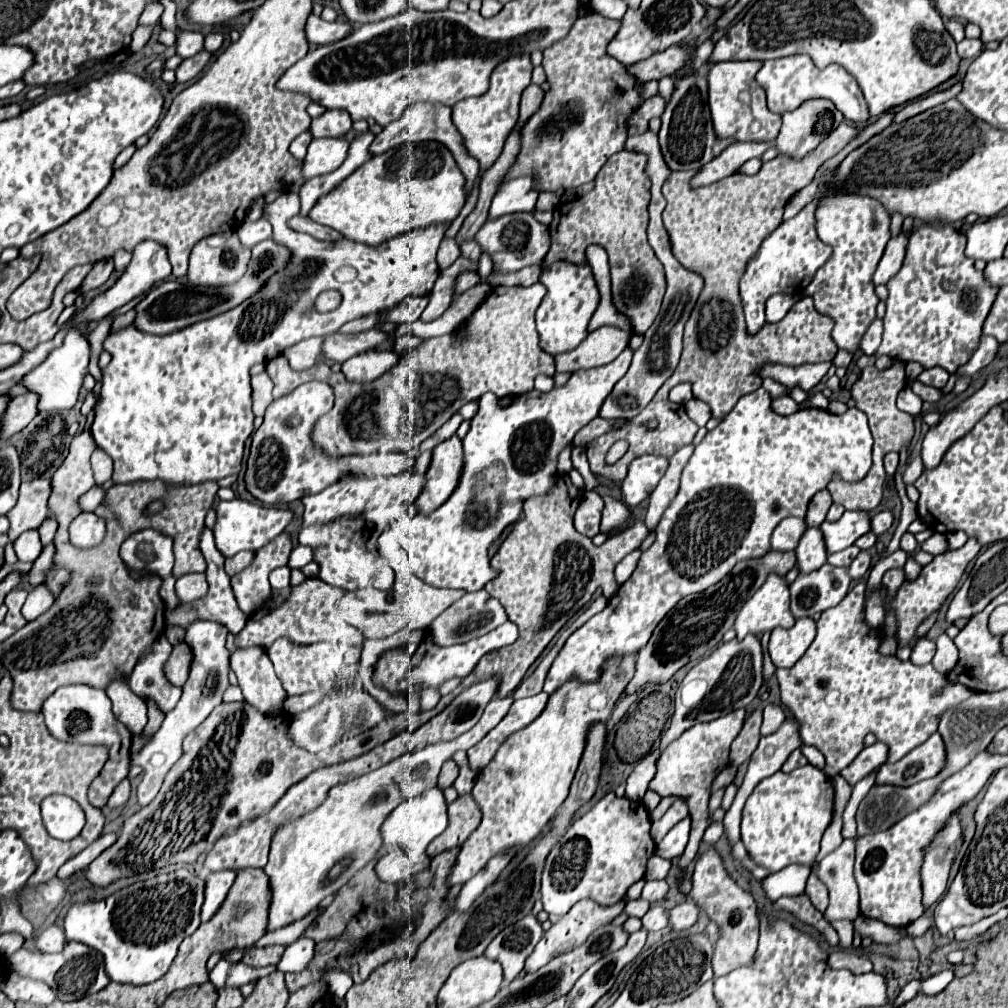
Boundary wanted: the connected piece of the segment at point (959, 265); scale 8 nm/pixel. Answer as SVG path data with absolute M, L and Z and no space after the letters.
M923 224L907 244L901 270L887 282L889 298L883 318L883 342L875 354L862 355L856 365L862 370L883 355L899 362L919 362L923 368L941 366L953 374L977 348L981 326L997 296L997 288L985 282L965 254L965 234L951 224Z

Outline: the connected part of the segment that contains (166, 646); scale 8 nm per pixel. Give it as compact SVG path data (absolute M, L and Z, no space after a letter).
M165 636L157 638L153 650L147 654L147 658L137 662L129 678L129 688L143 700L145 696L153 698L163 712L173 710L181 698L181 686L173 686L165 676L165 664L171 650L173 646Z

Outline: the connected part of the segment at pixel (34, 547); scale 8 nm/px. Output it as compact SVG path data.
M27 530L27 532L23 532L13 542L13 548L15 548L19 560L35 560L41 554L41 550L43 550L41 540L39 540L39 530Z

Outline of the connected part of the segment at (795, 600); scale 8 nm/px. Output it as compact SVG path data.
M825 564L809 574L799 574L791 584L793 616L815 616L831 606L837 606L845 598L849 584L851 576L847 574L847 568L835 568L831 564Z

